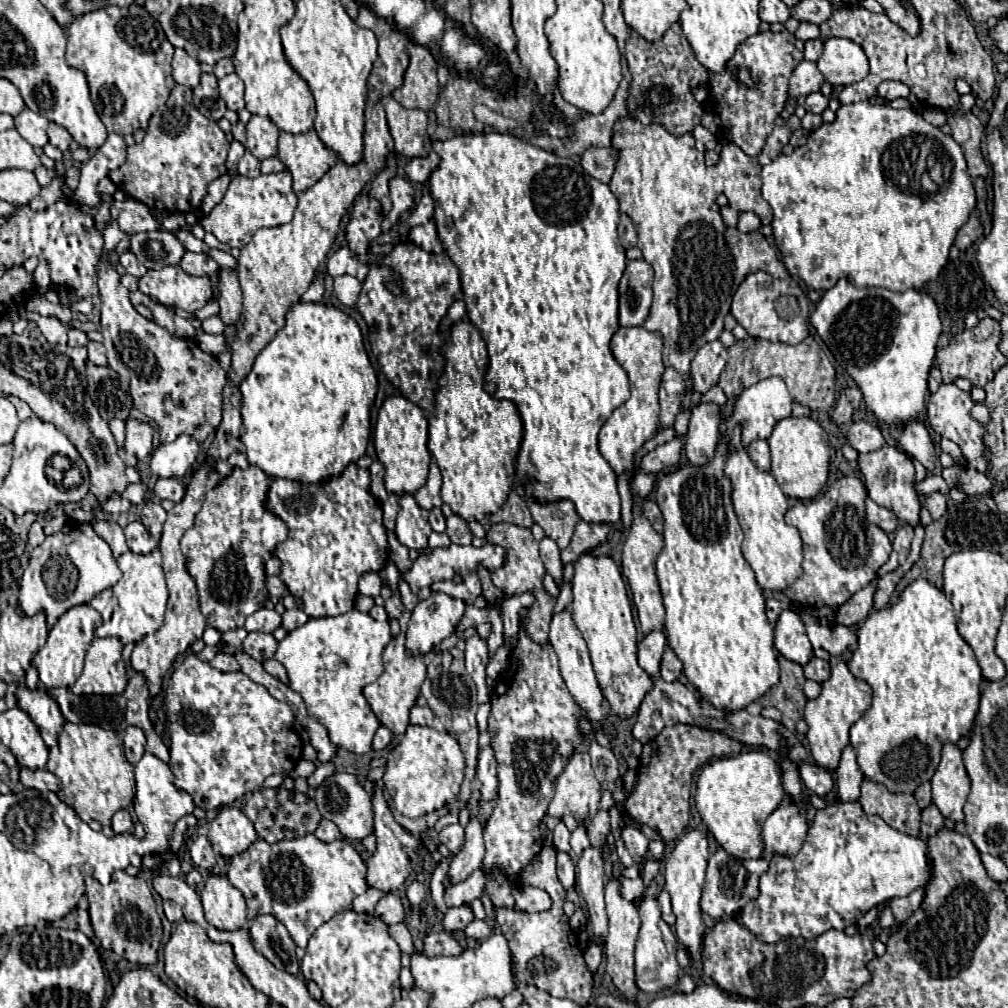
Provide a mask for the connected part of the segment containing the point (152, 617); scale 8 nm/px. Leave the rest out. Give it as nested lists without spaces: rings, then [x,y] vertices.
[[[159,550],[143,556],[143,554],[121,554],[117,558],[119,570],[123,572],[123,578],[112,587],[113,597],[117,599],[111,619],[99,626],[95,634],[98,637],[118,637],[121,644],[137,642],[149,632],[155,632],[163,624],[163,614],[167,606],[167,584],[163,576],[161,566],[161,554]]]

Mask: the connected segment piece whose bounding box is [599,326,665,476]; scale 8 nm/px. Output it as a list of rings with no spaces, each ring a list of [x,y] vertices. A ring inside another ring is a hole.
[[[633,326],[633,328],[619,328],[613,338],[611,338],[611,350],[613,356],[617,358],[617,362],[627,370],[629,374],[629,384],[631,384],[631,396],[625,404],[621,404],[619,408],[613,410],[611,418],[603,424],[601,432],[599,432],[599,452],[603,454],[603,458],[611,464],[611,468],[615,470],[617,476],[627,474],[631,470],[631,466],[635,466],[635,474],[637,474],[637,464],[635,464],[635,454],[641,450],[641,446],[651,440],[657,432],[659,432],[659,382],[663,376],[663,362],[661,362],[661,350],[663,350],[663,336],[659,332],[647,332],[643,326]]]

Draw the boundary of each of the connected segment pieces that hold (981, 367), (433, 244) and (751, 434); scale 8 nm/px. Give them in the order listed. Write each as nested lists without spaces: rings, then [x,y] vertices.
[[[983,318],[975,328],[963,330],[957,334],[945,348],[937,350],[937,364],[943,374],[943,382],[951,384],[957,378],[967,378],[975,386],[983,386],[989,382],[989,372],[997,372],[1001,366],[1007,364],[1007,358],[999,350],[999,340],[1001,340],[1001,326],[993,318]]]
[[[429,220],[423,226],[411,228],[409,238],[411,238],[411,242],[415,242],[425,252],[433,252],[433,254],[443,254],[445,252],[443,244],[441,244],[441,240],[437,236],[437,228],[435,228],[435,222],[433,220]]]
[[[771,376],[771,378],[765,378],[761,382],[757,382],[755,386],[747,388],[739,398],[737,398],[737,406],[735,406],[735,412],[733,416],[729,418],[729,426],[733,426],[735,422],[743,424],[743,432],[741,432],[741,442],[743,446],[749,446],[749,442],[757,440],[757,438],[769,438],[775,424],[781,420],[781,418],[787,418],[791,416],[791,406],[793,406],[793,400],[791,400],[791,394],[785,386],[785,382],[779,378],[779,376]]]

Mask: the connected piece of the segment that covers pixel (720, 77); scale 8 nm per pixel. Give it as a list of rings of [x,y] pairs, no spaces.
[[[787,30],[773,34],[769,32],[759,32],[751,38],[747,38],[743,44],[739,44],[735,56],[725,64],[723,74],[709,72],[709,86],[711,86],[711,98],[717,106],[717,114],[721,118],[721,126],[725,128],[725,134],[729,142],[739,146],[747,156],[757,156],[765,144],[767,134],[773,130],[775,118],[781,114],[787,102],[787,86],[789,86],[789,76],[793,70],[803,62],[803,52],[795,48],[795,36],[789,34]]]

